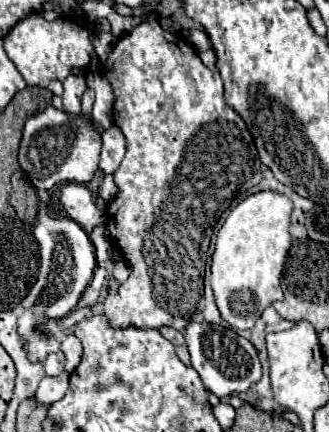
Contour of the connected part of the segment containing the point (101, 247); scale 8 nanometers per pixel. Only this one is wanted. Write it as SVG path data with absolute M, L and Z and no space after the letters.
M100 223L100 225L90 233L90 239L92 239L94 247L96 247L98 265L104 265L104 263L110 259L108 249L110 249L110 245L112 245L112 241L110 241L110 237L108 237L108 231L106 231L104 223Z

